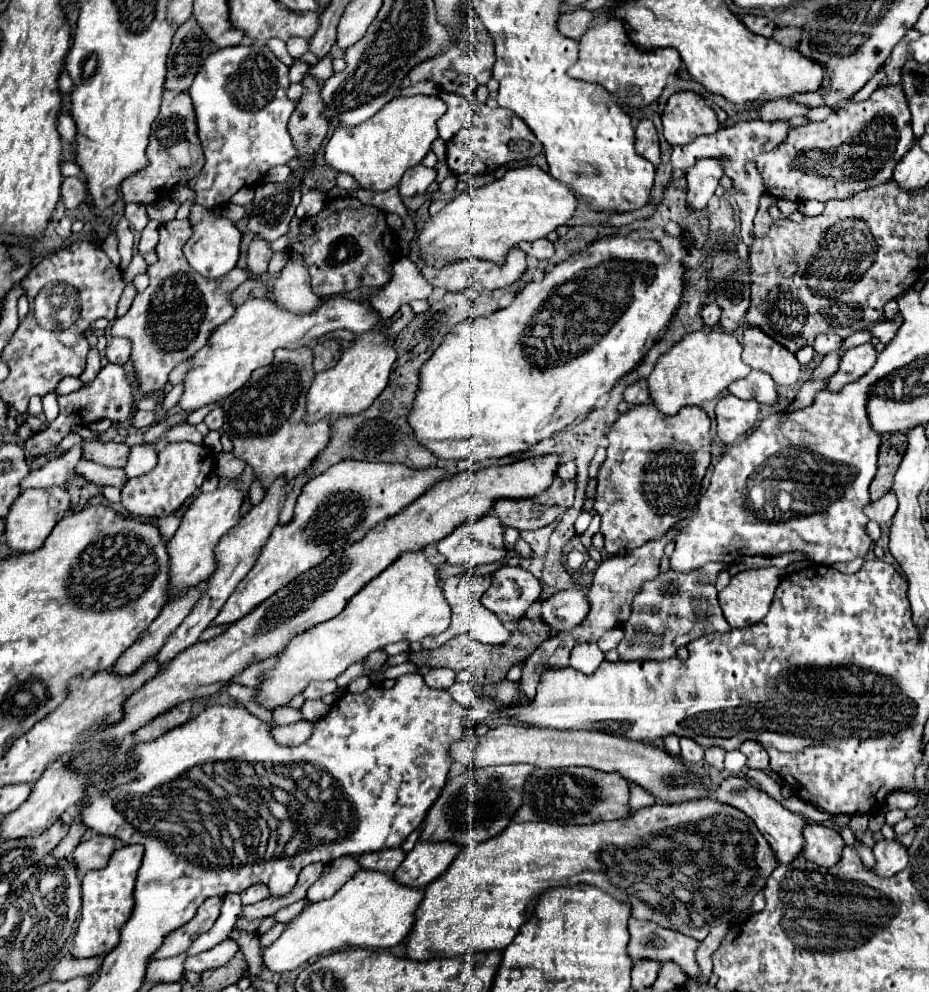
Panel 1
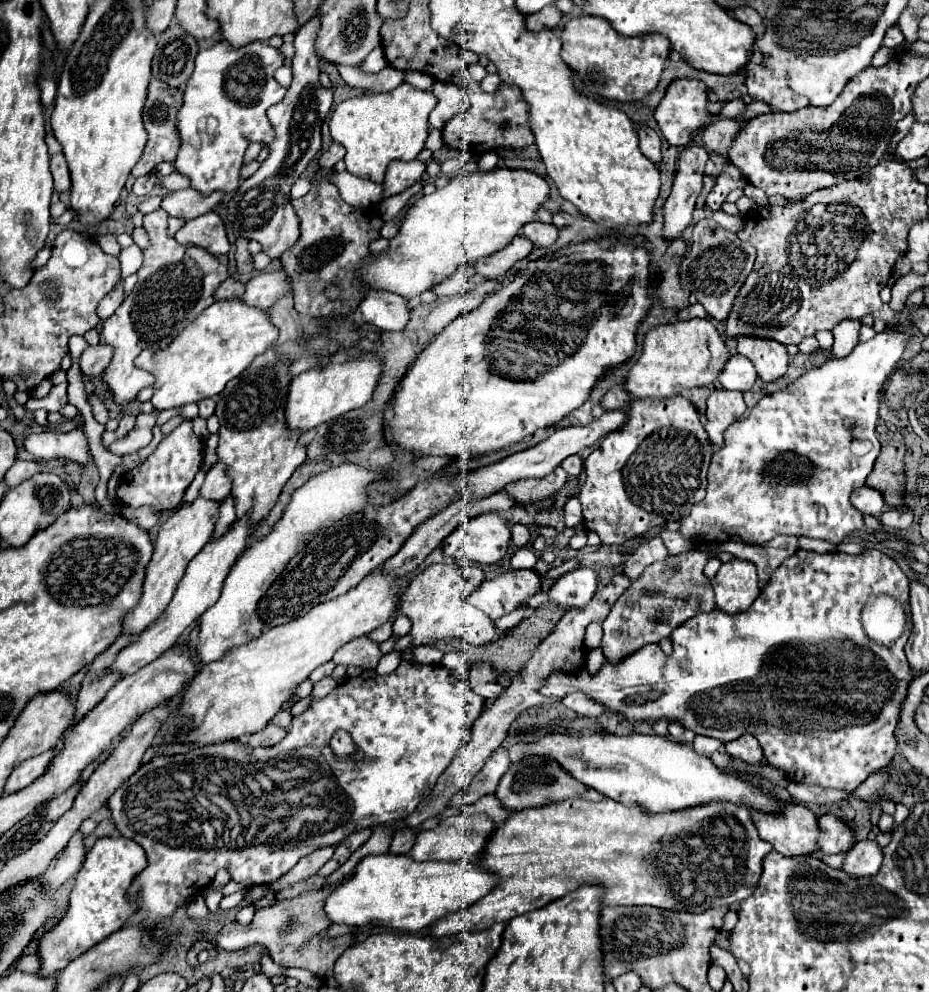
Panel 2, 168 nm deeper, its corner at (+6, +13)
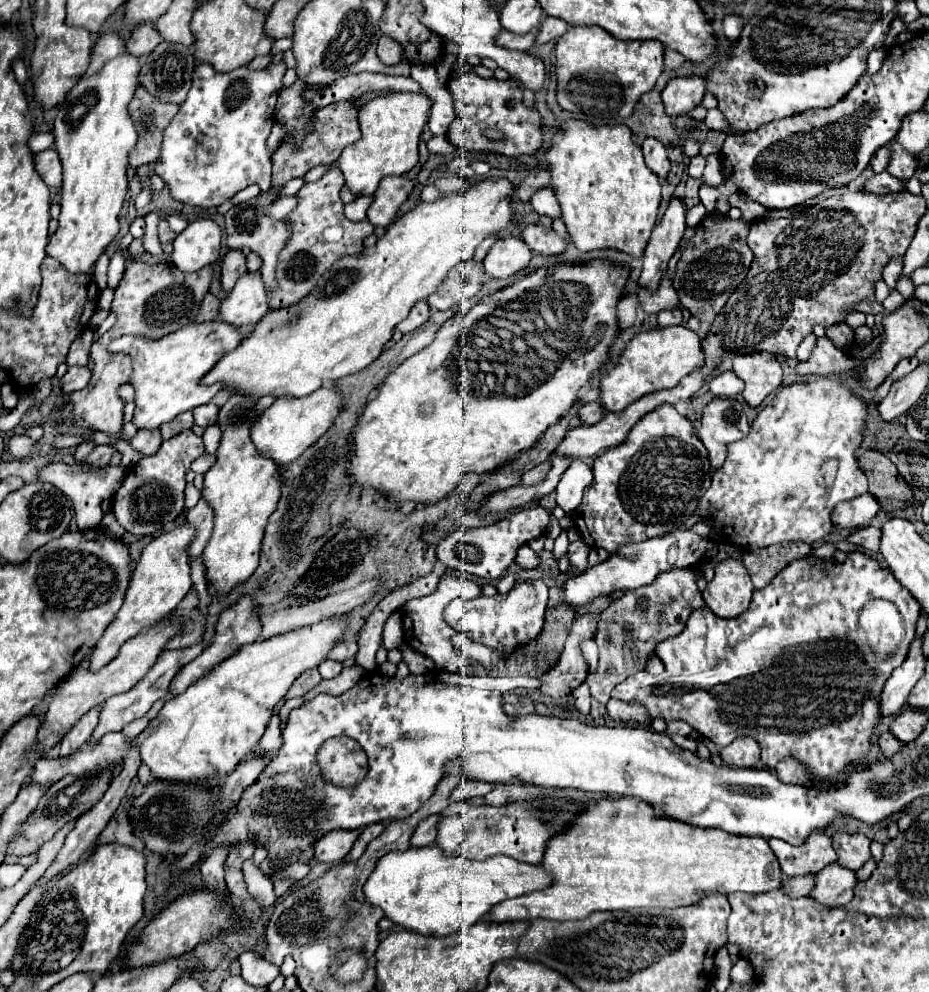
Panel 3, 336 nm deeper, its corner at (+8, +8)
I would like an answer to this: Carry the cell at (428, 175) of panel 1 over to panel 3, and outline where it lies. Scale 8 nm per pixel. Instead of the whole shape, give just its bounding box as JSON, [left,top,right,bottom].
[367,176,413,228]

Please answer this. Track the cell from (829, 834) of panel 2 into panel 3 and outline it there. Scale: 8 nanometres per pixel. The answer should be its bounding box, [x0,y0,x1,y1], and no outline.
[833,834,871,870]

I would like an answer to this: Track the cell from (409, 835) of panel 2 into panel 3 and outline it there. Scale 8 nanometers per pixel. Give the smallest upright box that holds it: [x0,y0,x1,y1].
[411,816,441,846]

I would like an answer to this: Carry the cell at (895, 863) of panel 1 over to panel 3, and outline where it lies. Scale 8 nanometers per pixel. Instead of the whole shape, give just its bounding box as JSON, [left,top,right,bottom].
[809,864,857,908]

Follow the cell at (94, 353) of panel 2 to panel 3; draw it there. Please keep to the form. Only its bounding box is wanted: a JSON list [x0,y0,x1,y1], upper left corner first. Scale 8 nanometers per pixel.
[59,366,91,394]

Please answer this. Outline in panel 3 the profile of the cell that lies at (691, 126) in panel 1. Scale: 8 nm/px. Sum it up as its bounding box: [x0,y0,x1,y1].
[661,76,705,118]

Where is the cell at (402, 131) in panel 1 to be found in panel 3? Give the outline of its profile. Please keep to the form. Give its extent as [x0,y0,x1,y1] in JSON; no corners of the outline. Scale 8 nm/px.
[337,92,431,196]

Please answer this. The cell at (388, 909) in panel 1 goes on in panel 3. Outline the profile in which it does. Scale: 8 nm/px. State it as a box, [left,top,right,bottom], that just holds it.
[363,844,551,936]

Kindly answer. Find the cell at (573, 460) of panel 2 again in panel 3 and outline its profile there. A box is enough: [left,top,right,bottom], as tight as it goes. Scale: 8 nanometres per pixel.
[557,460,591,514]

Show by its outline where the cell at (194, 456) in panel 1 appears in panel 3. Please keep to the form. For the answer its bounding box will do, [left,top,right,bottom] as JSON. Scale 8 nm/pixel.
[113,430,205,536]

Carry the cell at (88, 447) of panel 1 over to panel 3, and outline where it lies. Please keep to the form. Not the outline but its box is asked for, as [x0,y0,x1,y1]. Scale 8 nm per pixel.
[131,430,161,456]

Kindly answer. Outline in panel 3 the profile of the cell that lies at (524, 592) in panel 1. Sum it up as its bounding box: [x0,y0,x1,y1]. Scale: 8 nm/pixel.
[443,580,547,654]

